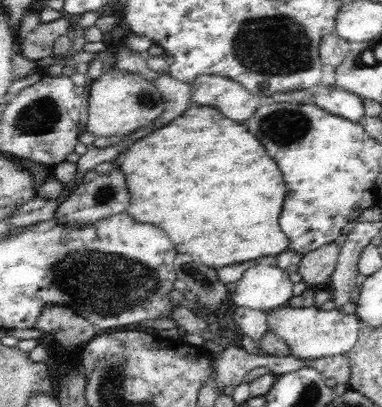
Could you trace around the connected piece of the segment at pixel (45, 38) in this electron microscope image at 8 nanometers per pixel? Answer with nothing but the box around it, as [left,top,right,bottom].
[21,17,72,61]

